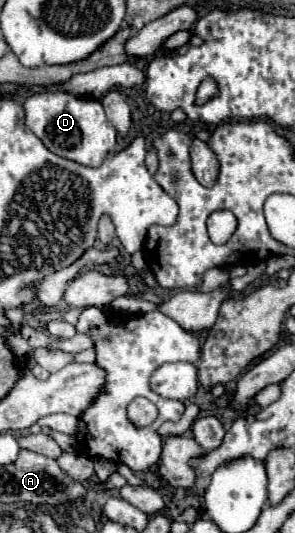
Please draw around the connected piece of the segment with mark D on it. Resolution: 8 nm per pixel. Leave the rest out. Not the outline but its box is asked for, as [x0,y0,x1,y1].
[25,91,117,167]

